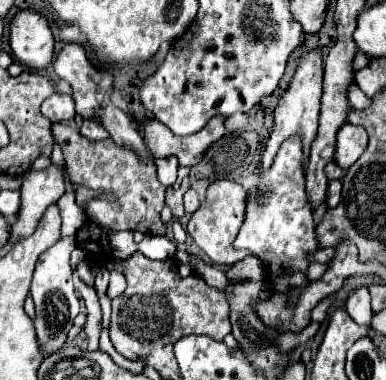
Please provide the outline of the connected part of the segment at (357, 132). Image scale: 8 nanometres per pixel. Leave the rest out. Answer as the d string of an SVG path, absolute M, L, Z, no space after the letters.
M346 123L338 131L336 163L342 169L352 167L352 163L356 163L356 159L360 159L360 155L366 151L366 147L368 147L368 135L366 135L364 127L356 127L356 125Z

